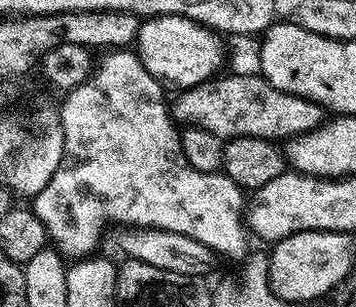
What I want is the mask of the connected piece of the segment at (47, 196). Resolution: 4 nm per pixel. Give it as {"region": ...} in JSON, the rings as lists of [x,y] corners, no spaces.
{"region":[[[113,49],[108,52],[109,55],[105,60],[96,64],[95,70],[87,81],[83,81],[83,85],[79,85],[75,90],[68,92],[64,96],[65,99],[59,106],[59,114],[61,116],[61,124],[63,125],[63,157],[59,169],[55,169],[55,177],[51,177],[51,181],[47,181],[47,185],[43,185],[41,192],[31,199],[31,209],[39,217],[39,221],[43,221],[46,236],[51,240],[52,246],[60,251],[62,256],[68,257],[70,260],[76,261],[94,254],[93,251],[97,247],[97,242],[101,239],[101,234],[105,231],[108,223],[122,223],[122,228],[144,228],[152,227],[155,230],[170,230],[173,233],[186,234],[187,237],[194,238],[195,241],[202,242],[216,253],[223,253],[229,259],[240,261],[247,254],[247,246],[245,247],[245,235],[247,236],[247,227],[243,222],[243,208],[246,206],[247,199],[241,188],[235,185],[235,181],[231,181],[223,173],[199,173],[199,169],[195,169],[195,165],[191,165],[191,161],[187,161],[187,157],[183,157],[183,149],[181,148],[181,131],[178,124],[173,122],[170,104],[165,103],[166,88],[155,77],[151,77],[151,73],[147,73],[147,69],[142,65],[141,58],[129,49]]]}

